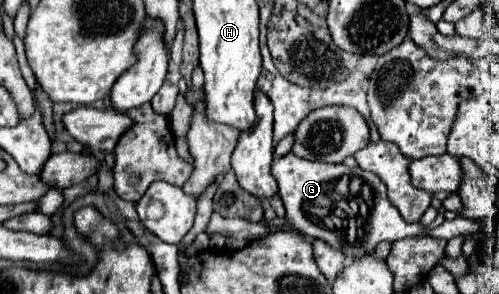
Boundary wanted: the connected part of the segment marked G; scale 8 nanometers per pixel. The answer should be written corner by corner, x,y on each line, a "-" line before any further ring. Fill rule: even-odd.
285,154
273,160
271,172
279,184
279,196
285,206
285,220
299,234
323,240
335,250
341,250
347,258
361,258
371,254
377,242
395,242
407,236
435,236
435,238
453,238
475,234
483,230
481,222
469,222
467,218
445,220
433,230
425,230
421,224
407,224
399,210
389,202
387,188
373,172
365,172
359,166
349,168
345,164
323,164
297,158
295,154

